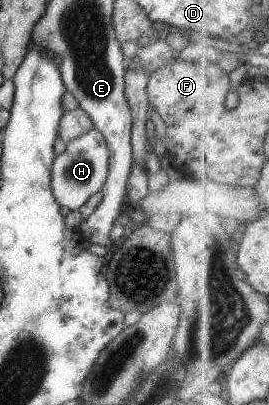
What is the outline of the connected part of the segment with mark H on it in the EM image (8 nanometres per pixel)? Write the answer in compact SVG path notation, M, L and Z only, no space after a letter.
M92 128L65 143L60 155L54 156L50 166L50 187L56 203L70 211L77 210L91 195L99 191L108 175L109 151L102 134Z

